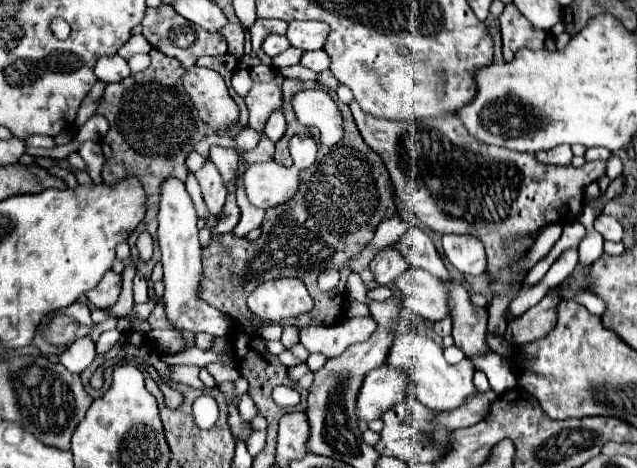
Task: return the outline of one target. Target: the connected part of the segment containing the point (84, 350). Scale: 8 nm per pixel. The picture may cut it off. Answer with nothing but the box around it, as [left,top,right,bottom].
[59,336,95,374]

